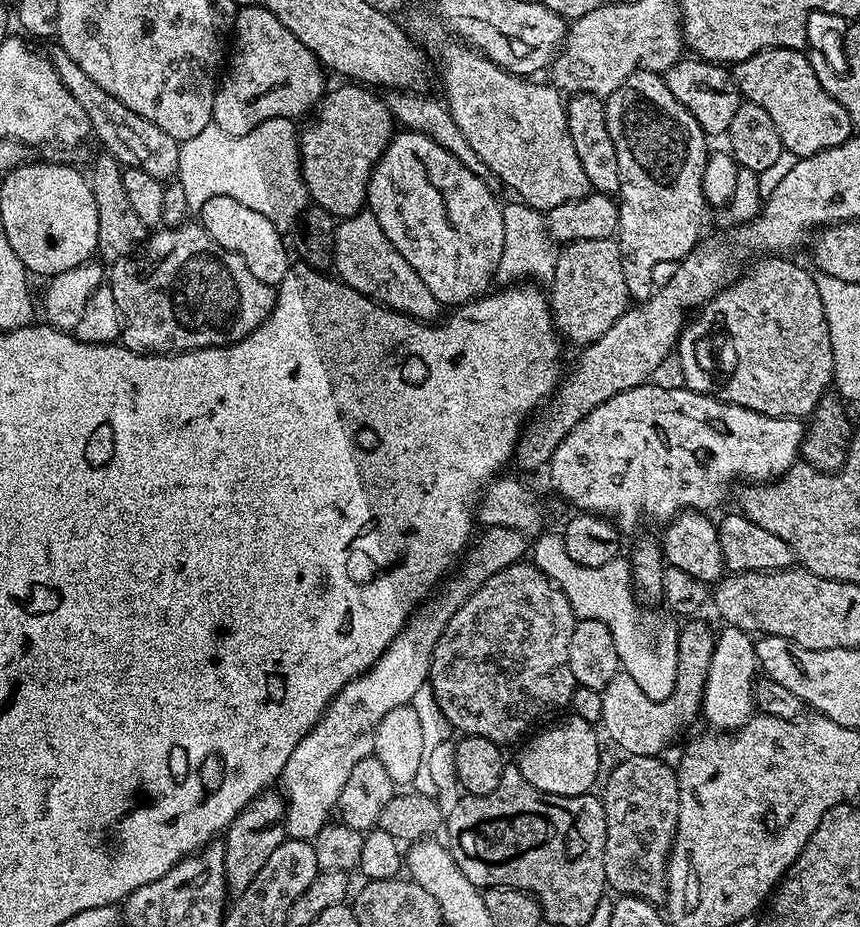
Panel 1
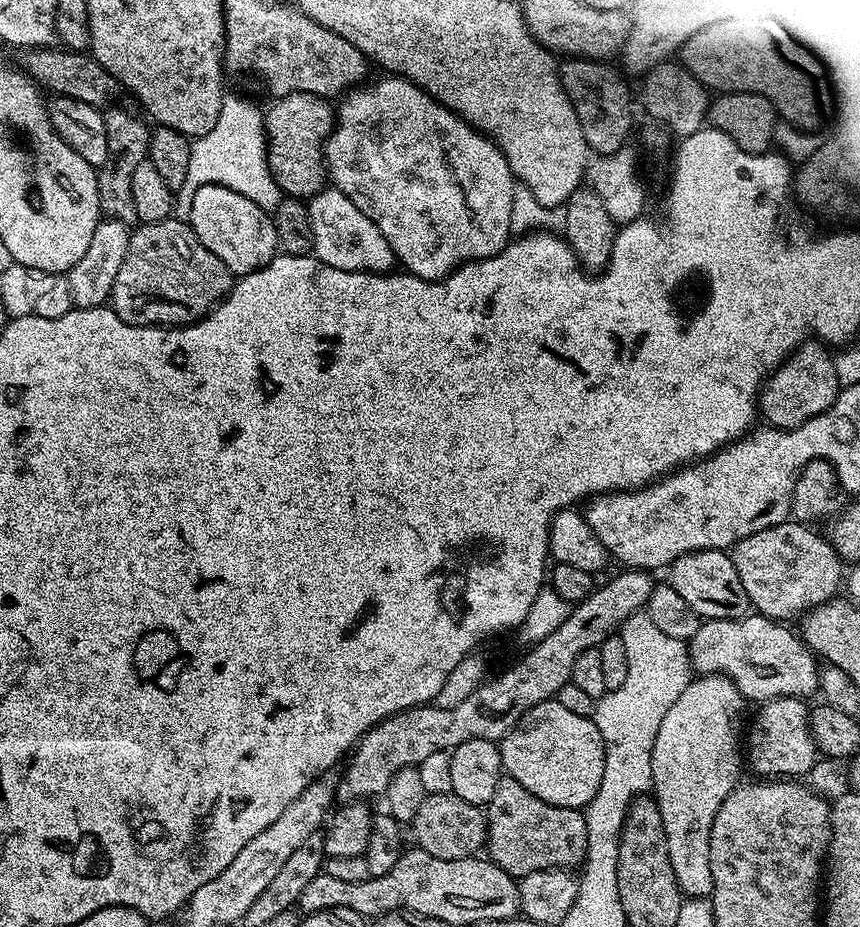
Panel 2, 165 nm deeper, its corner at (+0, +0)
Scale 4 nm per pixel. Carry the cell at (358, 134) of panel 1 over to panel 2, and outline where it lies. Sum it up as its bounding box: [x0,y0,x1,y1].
[264,92,334,198]

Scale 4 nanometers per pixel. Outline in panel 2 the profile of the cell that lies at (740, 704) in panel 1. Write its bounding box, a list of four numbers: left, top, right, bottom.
[651,673,746,899]

